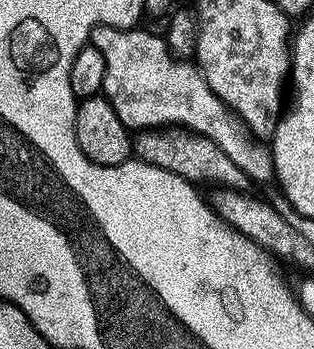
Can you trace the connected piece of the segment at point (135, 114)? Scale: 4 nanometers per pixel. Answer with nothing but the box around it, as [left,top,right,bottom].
[91,24,275,181]

